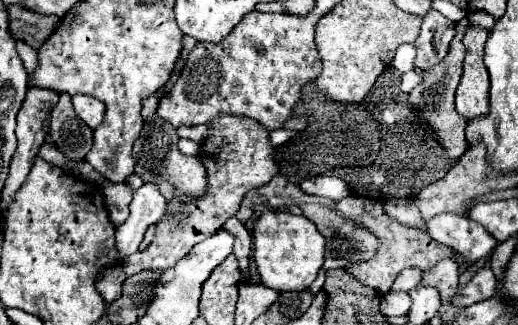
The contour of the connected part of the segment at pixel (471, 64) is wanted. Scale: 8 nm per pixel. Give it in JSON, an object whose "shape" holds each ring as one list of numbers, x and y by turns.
{"shape":[[468,26,462,44,466,46,466,58,464,58,464,74,460,78,460,84,456,88,456,112,462,114,466,120,474,120,478,116,488,114,488,70,482,62,484,44,488,40,488,34,480,32,478,28]]}

